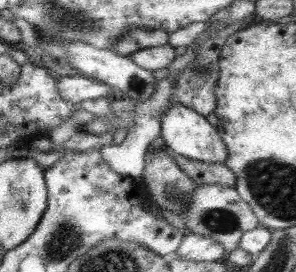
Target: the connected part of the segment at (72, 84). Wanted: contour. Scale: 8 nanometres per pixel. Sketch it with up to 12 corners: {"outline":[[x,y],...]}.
{"outline":[[58,77],[60,96],[75,105],[117,95],[113,87],[86,77]]}

